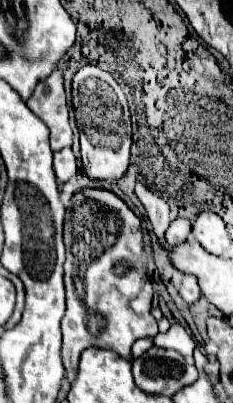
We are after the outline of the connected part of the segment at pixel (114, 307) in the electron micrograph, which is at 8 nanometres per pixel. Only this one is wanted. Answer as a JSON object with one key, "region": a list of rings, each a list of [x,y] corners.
{"region":[[[85,190],[71,198],[71,208],[65,214],[65,290],[67,290],[67,312],[61,320],[63,348],[61,358],[65,366],[65,378],[69,382],[77,376],[79,356],[85,348],[109,348],[123,358],[131,356],[131,346],[139,338],[157,336],[157,320],[149,314],[153,288],[147,278],[141,260],[141,220],[129,210],[129,206],[109,190]]]}

